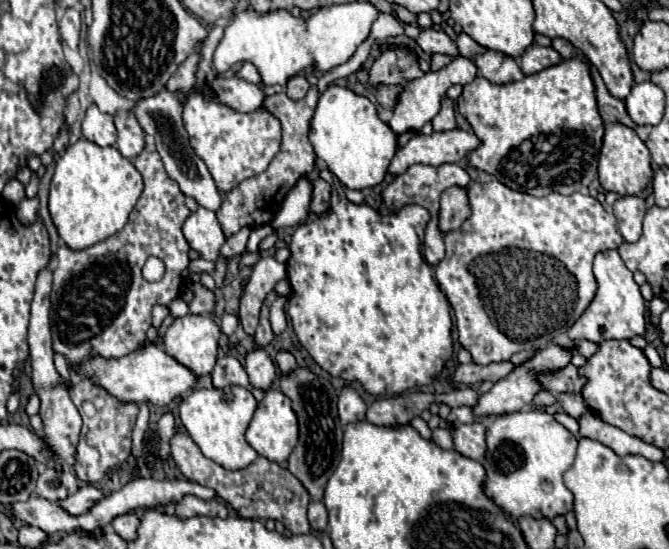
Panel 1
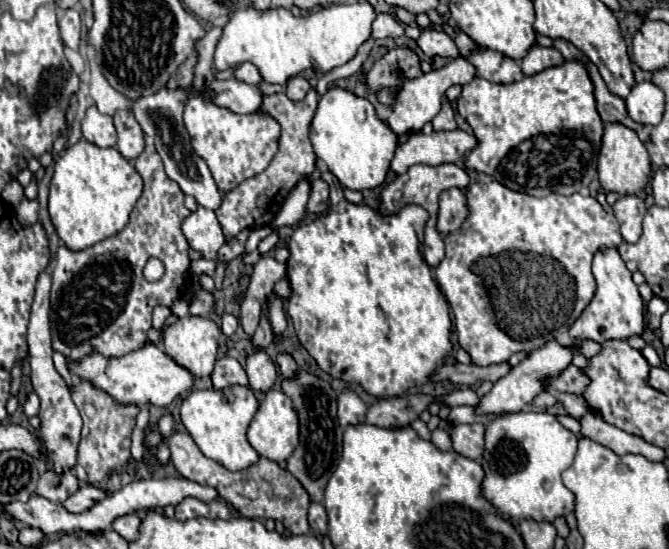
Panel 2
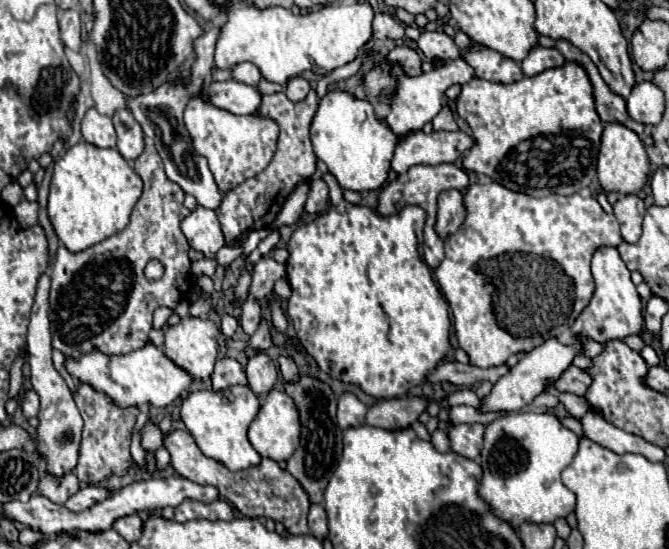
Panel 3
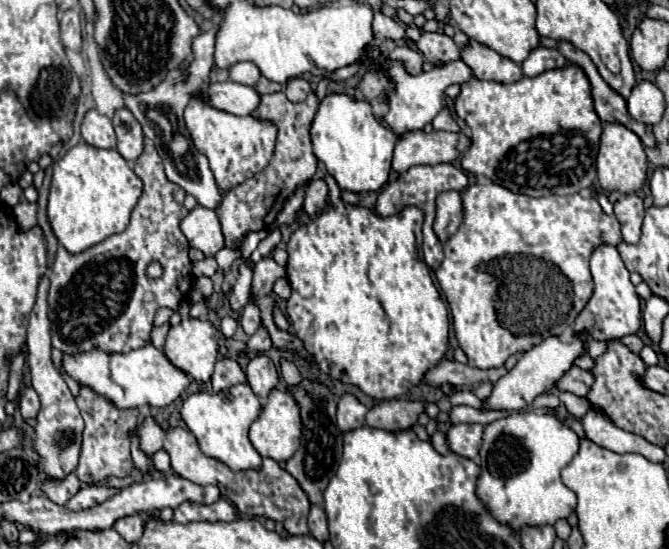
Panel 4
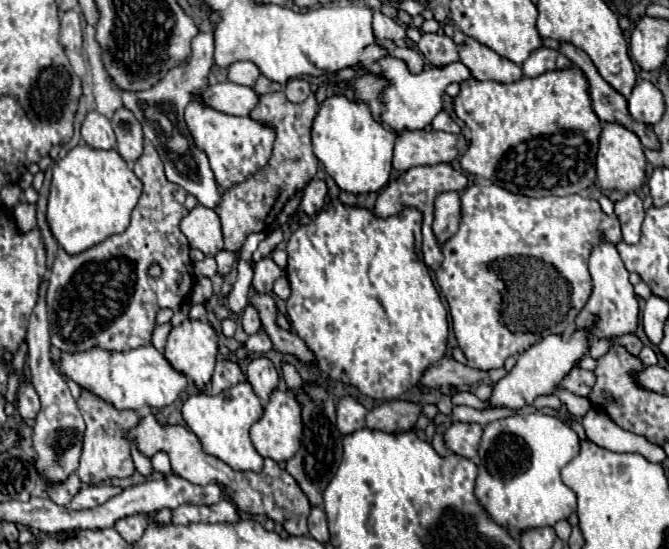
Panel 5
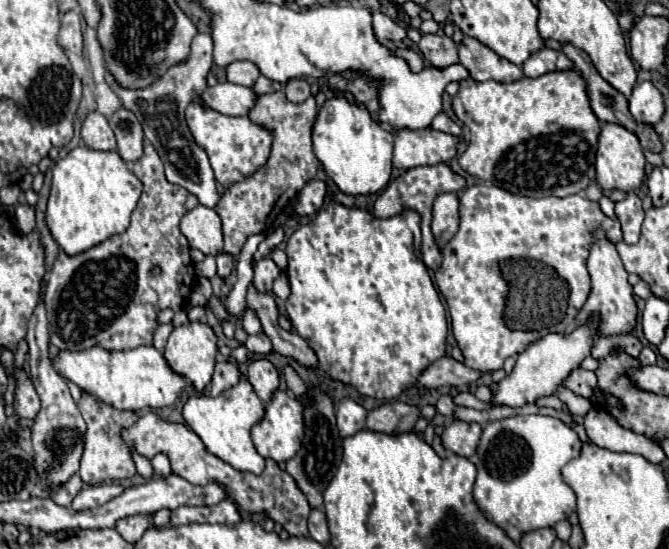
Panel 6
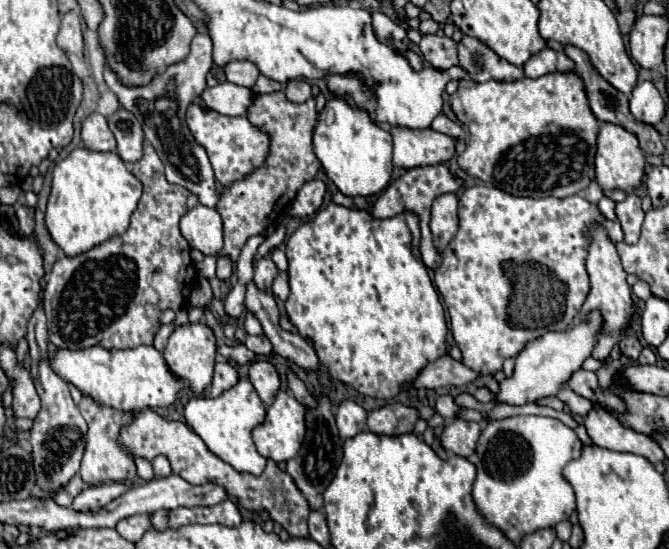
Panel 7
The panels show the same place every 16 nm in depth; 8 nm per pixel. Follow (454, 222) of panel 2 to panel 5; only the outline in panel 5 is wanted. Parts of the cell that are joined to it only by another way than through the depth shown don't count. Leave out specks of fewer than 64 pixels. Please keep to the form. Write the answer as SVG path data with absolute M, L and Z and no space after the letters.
M442 192L434 204L432 230L440 244L450 240L460 224L460 196L458 192Z

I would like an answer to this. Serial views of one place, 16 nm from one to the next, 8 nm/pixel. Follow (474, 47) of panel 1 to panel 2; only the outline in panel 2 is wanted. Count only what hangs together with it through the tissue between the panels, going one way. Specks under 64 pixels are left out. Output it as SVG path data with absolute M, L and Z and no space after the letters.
M462 31L457 32L454 41L458 46L460 55L463 57L466 57L472 50L478 48L478 45Z

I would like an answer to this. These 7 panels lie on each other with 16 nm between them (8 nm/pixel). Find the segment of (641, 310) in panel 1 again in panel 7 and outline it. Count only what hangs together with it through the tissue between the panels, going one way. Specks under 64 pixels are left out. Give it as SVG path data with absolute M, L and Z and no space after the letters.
M600 224L592 226L586 234L590 238L588 256L586 256L586 270L588 270L588 276L590 276L590 292L588 292L588 298L582 306L580 318L584 318L590 310L600 310L602 316L604 316L604 332L624 330L628 326L630 318L632 318L634 308L632 308L632 298L630 298L632 288L626 284L626 272L622 270L616 246L608 238L604 226L600 226Z

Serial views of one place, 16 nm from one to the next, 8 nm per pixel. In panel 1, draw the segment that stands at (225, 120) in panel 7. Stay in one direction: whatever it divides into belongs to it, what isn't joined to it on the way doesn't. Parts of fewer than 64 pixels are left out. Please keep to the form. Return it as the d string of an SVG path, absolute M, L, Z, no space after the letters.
M194 52L180 64L176 74L168 80L168 90L182 90L188 94L184 104L184 128L190 136L190 146L206 162L220 192L236 188L248 174L260 174L280 150L280 122L258 108L252 114L238 114L228 106L214 102L202 92L194 92L194 72L200 56Z

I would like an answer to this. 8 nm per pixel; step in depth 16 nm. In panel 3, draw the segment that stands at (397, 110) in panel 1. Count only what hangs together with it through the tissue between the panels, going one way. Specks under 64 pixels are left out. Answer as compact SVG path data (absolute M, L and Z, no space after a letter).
M458 58L446 62L444 66L432 68L430 72L422 72L420 76L408 76L402 64L392 62L390 76L396 80L396 86L390 90L390 114L386 116L386 124L396 135L401 136L412 130L422 130L424 124L432 122L432 118L442 110L446 88L452 84L466 84L474 76L474 70L462 58Z

